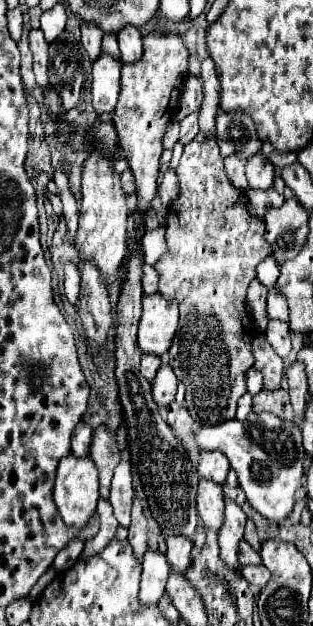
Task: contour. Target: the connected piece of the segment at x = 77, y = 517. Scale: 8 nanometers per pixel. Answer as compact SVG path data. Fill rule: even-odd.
M69 453L59 461L53 499L67 525L81 529L95 513L99 499L97 477L97 467L89 455L77 459Z

